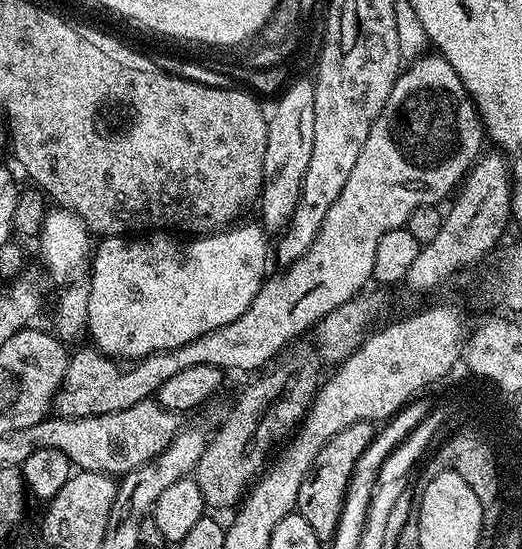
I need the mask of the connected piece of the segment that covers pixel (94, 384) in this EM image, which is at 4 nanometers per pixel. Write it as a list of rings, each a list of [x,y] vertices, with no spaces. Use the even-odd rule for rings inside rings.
[[[421,55],[415,58],[409,64],[412,66],[409,69],[407,66],[397,77],[390,91],[390,99],[386,99],[386,107],[382,107],[378,119],[374,119],[370,127],[370,135],[366,135],[366,143],[358,155],[358,163],[354,163],[354,171],[350,171],[350,179],[346,179],[346,187],[342,187],[342,195],[334,199],[334,207],[330,207],[330,211],[326,213],[326,219],[306,255],[302,255],[295,263],[280,271],[284,273],[278,274],[277,277],[269,276],[261,285],[258,295],[254,295],[248,310],[238,319],[182,347],[152,353],[149,357],[139,358],[135,363],[124,364],[107,357],[95,347],[73,352],[68,374],[64,376],[64,382],[56,392],[55,416],[93,417],[134,407],[134,403],[149,400],[159,391],[162,383],[170,379],[170,375],[178,375],[178,371],[186,371],[186,367],[205,365],[225,371],[260,368],[263,370],[269,362],[279,358],[289,348],[287,345],[295,337],[302,336],[307,329],[309,332],[323,317],[330,315],[334,307],[342,307],[342,303],[357,296],[363,290],[360,288],[372,281],[374,251],[378,251],[378,242],[381,241],[382,235],[386,235],[386,231],[405,228],[410,215],[414,215],[418,207],[439,206],[440,200],[448,192],[451,194],[463,182],[465,173],[472,168],[476,158],[481,156],[485,148],[483,145],[486,145],[485,127],[480,122],[480,114],[476,111],[476,104],[472,102],[471,95],[466,91],[462,79],[458,79],[458,71],[454,71],[454,67],[450,67],[450,63],[446,63],[444,57],[428,56]]]

